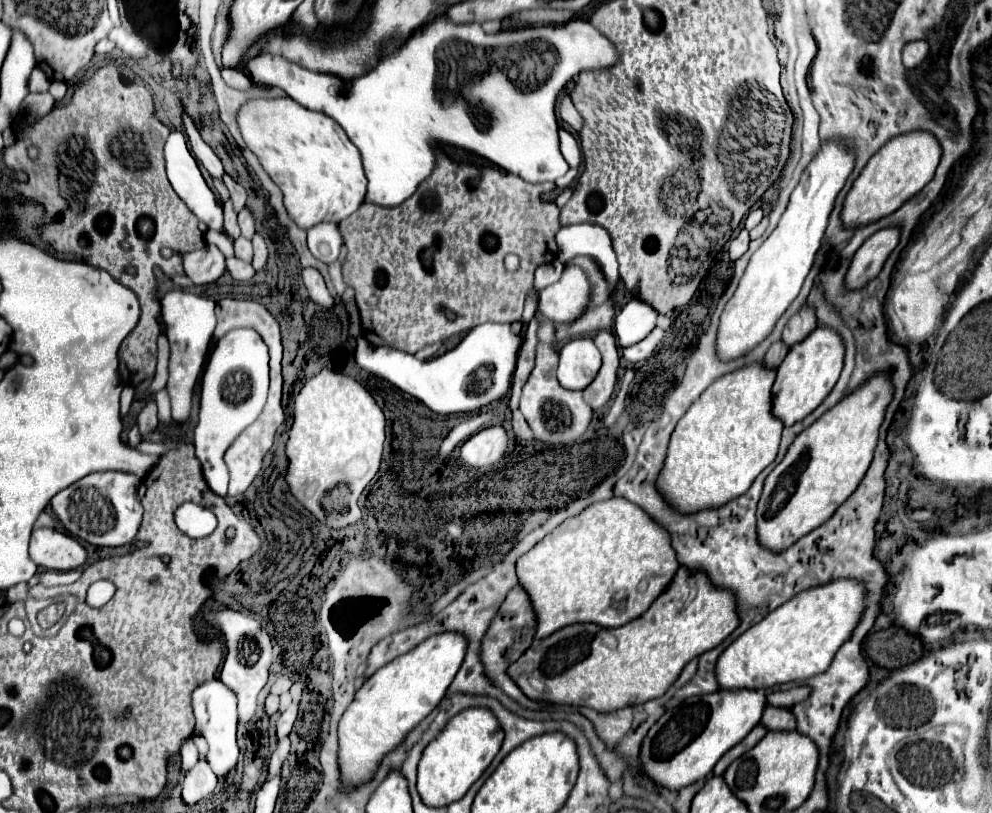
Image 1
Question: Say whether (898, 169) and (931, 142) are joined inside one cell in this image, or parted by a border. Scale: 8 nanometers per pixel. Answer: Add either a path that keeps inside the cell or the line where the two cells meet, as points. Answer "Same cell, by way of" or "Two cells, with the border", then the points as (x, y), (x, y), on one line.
Same cell, by way of (902, 176)

